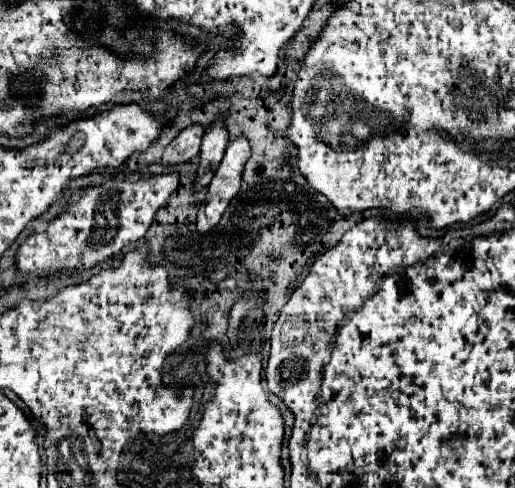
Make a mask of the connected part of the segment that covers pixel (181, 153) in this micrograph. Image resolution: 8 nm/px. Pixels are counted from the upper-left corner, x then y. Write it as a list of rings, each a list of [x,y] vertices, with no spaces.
[[[193,123],[189,127],[185,127],[165,149],[163,153],[163,163],[165,165],[173,165],[173,163],[185,163],[191,157],[199,155],[199,147],[201,147],[201,139],[203,139],[203,125],[201,123]]]

